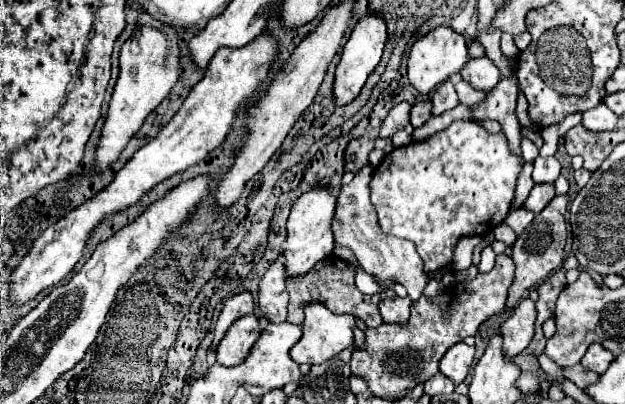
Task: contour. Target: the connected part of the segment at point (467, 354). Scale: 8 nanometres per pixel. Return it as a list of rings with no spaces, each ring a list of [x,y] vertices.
[[[457,342],[441,358],[439,370],[447,378],[451,378],[455,384],[459,384],[469,374],[469,368],[473,364],[473,356],[475,356],[475,348],[473,346],[467,346],[465,342]]]

